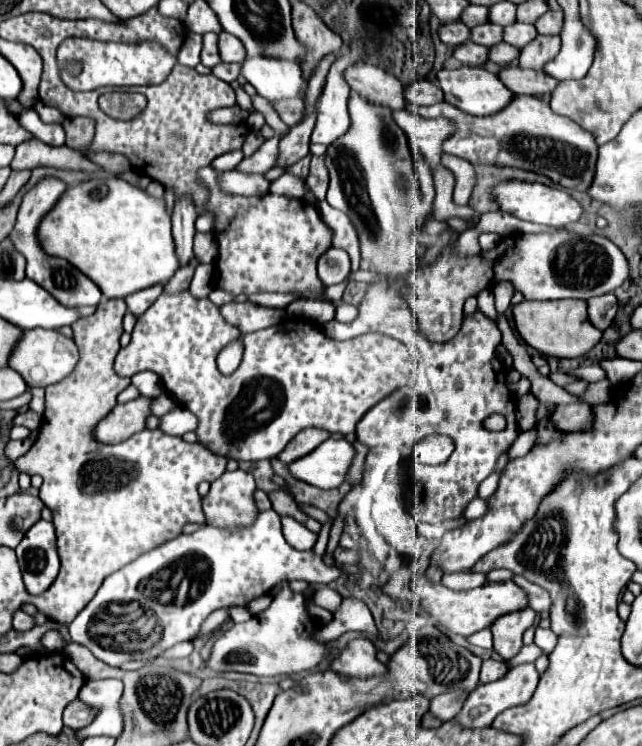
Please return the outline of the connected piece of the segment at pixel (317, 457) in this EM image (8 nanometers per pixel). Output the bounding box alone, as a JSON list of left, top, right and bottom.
[289,440,355,488]

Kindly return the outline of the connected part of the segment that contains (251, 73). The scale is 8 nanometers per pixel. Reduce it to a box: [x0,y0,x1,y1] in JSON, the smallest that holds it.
[241,58,305,102]

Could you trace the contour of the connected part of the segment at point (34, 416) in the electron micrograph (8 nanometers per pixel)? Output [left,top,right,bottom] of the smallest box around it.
[13,410,42,431]

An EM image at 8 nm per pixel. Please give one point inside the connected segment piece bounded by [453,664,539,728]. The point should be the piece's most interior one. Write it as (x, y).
(515, 688)

